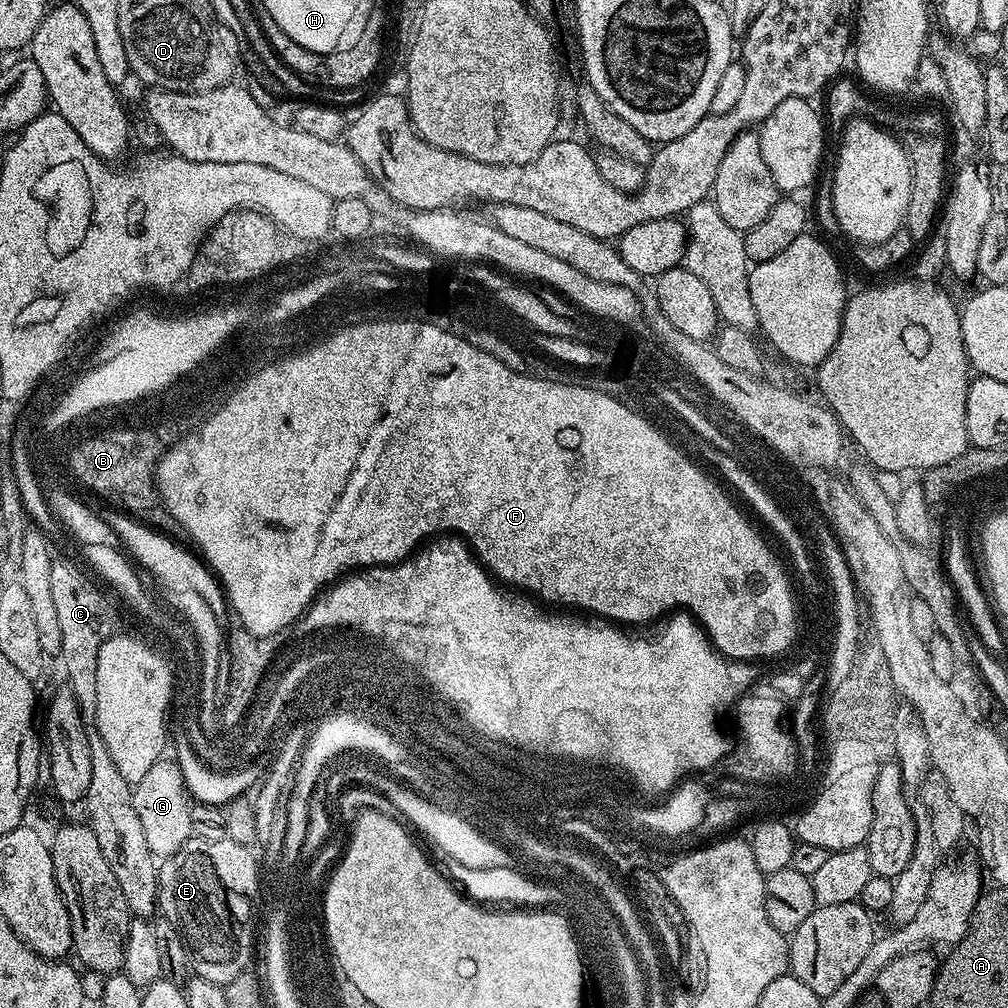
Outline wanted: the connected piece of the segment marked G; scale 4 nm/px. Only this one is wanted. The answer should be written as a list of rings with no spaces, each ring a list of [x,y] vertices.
[[[162,758],[154,762],[154,766],[150,766],[150,770],[134,785],[132,797],[134,810],[138,810],[142,830],[146,833],[146,846],[150,846],[153,857],[173,856],[187,840],[193,839],[193,801],[175,759]]]

